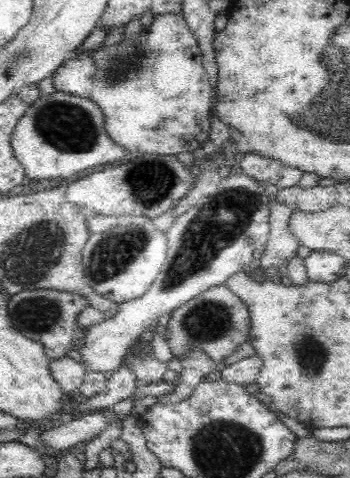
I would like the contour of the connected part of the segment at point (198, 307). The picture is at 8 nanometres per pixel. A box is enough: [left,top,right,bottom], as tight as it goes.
[166,285,250,362]

